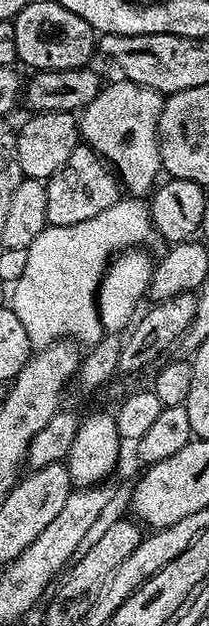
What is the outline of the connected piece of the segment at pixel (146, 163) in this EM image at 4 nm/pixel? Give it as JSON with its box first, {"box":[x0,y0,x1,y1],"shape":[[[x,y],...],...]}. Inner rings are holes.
{"box":[78,79,165,195],"shape":[[[126,79],[118,80],[112,85],[104,84],[97,99],[82,109],[78,118],[79,135],[114,170],[128,194],[147,195],[156,188],[161,177],[159,120],[165,97],[156,89]]]}

